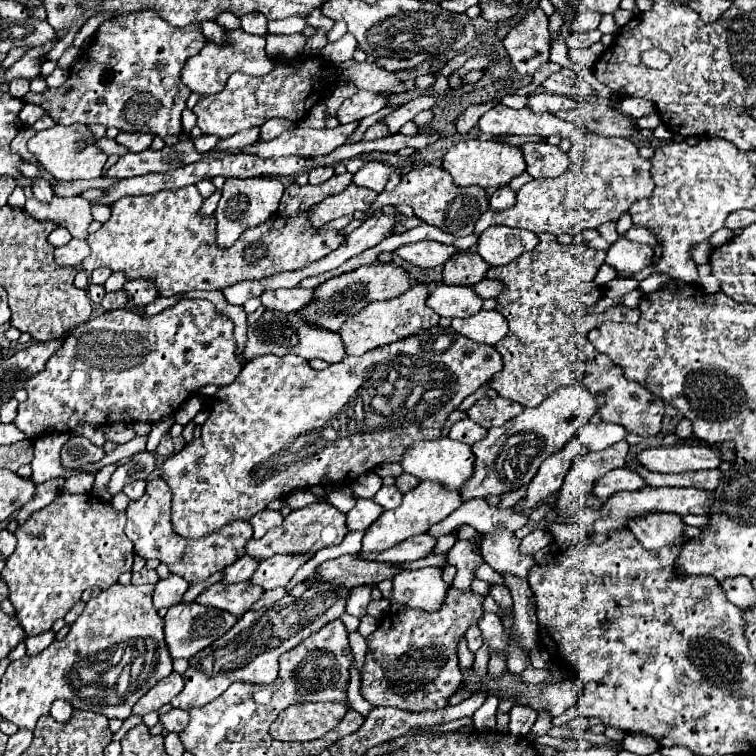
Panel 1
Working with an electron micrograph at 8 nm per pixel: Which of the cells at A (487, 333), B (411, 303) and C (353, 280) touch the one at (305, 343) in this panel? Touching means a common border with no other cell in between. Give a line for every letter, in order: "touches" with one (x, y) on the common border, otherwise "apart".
A: apart
B: touches (343, 343)
C: touches (314, 324)

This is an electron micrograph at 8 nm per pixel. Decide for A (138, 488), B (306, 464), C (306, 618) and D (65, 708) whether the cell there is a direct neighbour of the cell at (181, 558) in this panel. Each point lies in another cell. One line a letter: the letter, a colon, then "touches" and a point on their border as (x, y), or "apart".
A: touches (142, 494)
B: touches (182, 535)
C: apart
D: apart

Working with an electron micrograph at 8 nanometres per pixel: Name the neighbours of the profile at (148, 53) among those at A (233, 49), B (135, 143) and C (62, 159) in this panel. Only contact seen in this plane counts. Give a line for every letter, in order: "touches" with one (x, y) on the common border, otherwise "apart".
A: touches (185, 63)
B: touches (138, 132)
C: touches (73, 123)

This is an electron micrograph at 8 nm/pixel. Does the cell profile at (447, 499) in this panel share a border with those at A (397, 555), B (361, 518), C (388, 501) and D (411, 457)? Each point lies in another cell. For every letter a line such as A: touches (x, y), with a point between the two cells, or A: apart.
A: touches (393, 544)
B: touches (373, 521)
C: touches (397, 505)
D: touches (441, 485)

